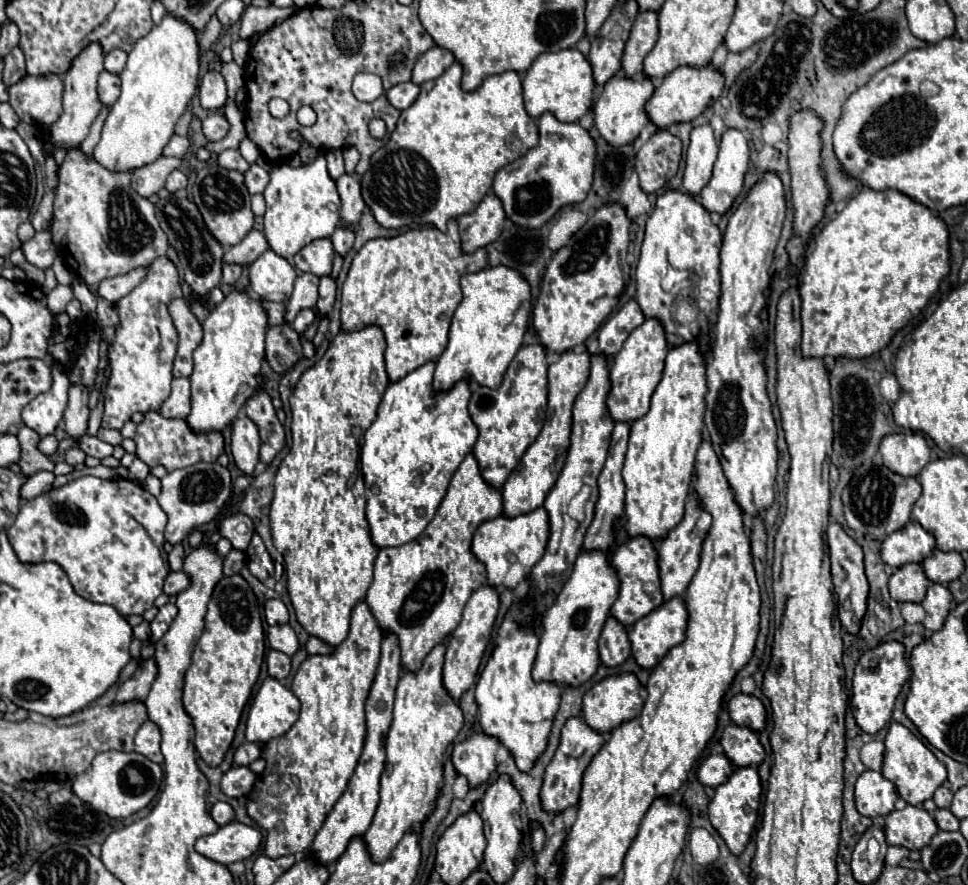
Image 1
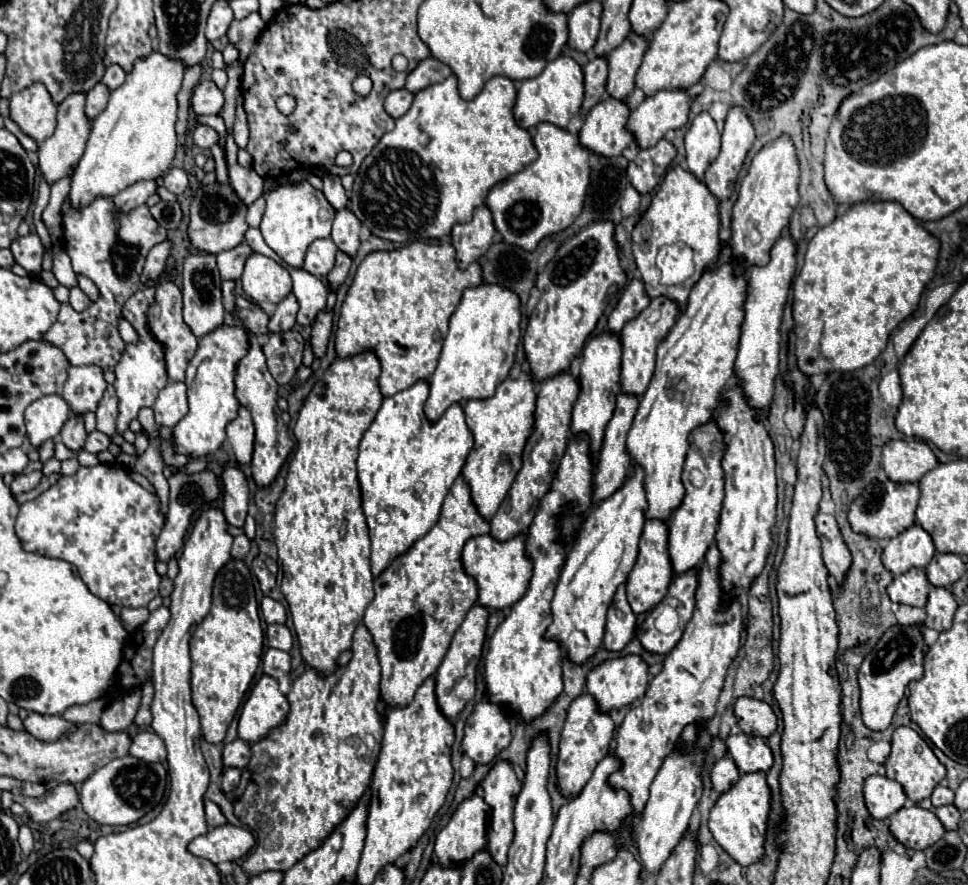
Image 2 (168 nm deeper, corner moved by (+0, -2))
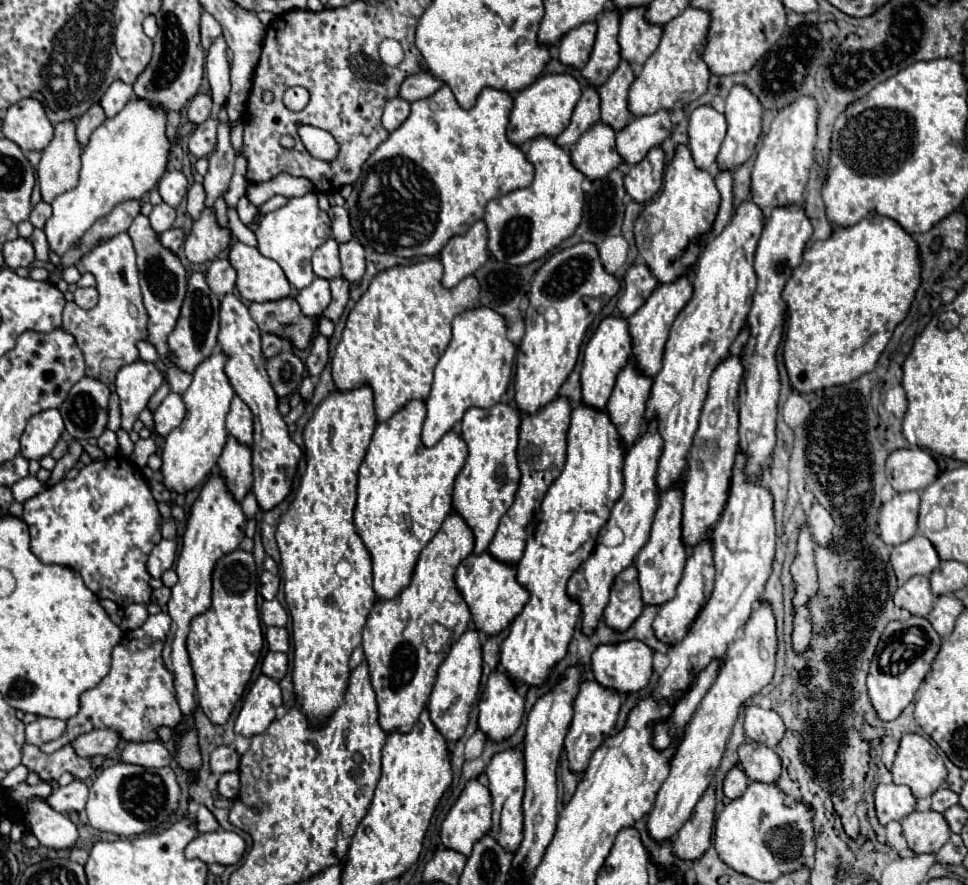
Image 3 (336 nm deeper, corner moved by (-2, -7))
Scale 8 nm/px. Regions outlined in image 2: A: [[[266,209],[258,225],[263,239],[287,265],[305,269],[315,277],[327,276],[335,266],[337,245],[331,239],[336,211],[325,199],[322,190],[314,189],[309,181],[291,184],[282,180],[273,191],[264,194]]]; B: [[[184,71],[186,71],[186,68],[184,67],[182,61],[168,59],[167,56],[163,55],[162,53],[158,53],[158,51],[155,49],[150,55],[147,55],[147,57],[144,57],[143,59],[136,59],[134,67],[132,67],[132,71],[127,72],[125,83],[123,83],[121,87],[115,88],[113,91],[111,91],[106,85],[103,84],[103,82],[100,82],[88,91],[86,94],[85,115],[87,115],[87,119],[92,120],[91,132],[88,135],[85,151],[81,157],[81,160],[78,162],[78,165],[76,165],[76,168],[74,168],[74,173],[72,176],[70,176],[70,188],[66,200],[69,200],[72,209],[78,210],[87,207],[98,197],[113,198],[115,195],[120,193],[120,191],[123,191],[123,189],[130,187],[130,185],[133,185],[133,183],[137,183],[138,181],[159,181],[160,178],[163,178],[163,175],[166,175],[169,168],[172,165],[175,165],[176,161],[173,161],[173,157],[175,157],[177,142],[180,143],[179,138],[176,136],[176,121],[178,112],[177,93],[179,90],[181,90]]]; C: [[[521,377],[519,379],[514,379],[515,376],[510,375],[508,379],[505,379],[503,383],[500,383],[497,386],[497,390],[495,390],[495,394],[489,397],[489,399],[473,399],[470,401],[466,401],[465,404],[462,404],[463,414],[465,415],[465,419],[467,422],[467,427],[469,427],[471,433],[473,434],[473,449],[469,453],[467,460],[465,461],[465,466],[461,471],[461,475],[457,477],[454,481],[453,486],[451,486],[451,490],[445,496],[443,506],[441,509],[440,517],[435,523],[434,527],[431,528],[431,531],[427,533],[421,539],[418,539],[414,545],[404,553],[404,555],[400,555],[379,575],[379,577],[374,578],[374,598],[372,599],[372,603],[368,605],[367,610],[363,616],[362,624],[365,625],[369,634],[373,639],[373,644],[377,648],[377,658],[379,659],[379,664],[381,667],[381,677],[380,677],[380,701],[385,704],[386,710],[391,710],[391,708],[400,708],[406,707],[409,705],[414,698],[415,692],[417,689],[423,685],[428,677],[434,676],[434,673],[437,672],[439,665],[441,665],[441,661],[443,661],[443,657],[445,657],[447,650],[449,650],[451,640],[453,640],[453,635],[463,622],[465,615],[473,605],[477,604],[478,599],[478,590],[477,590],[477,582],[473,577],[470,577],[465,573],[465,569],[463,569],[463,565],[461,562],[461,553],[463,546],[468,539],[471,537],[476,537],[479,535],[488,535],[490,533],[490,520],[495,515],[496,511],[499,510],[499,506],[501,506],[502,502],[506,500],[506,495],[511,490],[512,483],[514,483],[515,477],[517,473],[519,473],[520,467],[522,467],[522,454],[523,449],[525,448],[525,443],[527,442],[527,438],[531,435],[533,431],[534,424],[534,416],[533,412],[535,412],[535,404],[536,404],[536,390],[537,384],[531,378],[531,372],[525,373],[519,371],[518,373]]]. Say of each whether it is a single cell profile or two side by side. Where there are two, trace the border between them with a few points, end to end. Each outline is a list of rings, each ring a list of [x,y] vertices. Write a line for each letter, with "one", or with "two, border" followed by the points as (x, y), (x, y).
A: two, border (329, 237), (317, 238), (306, 249), (302, 263), (303, 267)
B: two, border (112, 91), (108, 96), (106, 106), (91, 119)
C: two, border (461, 474), (468, 487), (470, 500), (474, 507), (489, 522)

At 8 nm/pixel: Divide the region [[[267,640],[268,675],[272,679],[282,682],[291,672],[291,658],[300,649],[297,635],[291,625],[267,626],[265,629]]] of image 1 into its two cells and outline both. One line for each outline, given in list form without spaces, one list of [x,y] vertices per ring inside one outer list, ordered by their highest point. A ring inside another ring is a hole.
[[[291,625],[267,626],[265,629],[267,649],[280,651],[292,658],[300,644],[297,635]]]
[[[267,649],[265,661],[267,662],[268,675],[272,679],[282,682],[291,672],[291,658],[285,653]]]

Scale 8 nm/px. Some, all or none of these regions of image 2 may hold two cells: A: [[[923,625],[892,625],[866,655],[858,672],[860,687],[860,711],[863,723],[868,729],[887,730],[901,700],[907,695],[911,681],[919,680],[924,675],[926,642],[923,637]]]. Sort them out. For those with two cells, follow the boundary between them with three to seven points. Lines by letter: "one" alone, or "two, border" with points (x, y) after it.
A: one

